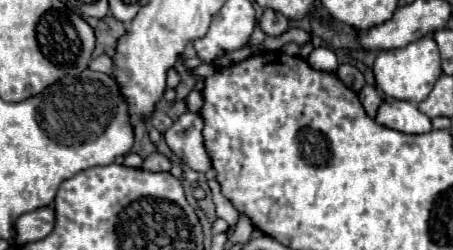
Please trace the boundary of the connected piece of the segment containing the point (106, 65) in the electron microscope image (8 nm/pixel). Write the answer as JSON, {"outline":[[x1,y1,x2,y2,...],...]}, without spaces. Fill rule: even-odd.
{"outline":[[100,55,100,57,92,59,90,67,92,67,94,71,102,71,102,73,108,73,108,75,110,75,112,69,114,69,114,65,112,65,112,57,110,57,110,55]]}

